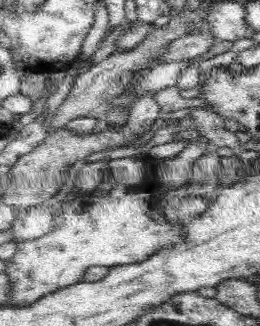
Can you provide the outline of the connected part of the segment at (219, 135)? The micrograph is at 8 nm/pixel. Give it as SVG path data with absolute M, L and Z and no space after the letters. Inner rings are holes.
M200 105L194 107L190 114L191 119L195 121L198 132L207 137L210 144L216 147L227 147L234 152L243 151L244 144L241 144L235 132L230 132L224 128L224 120L221 115L211 113L203 109Z

